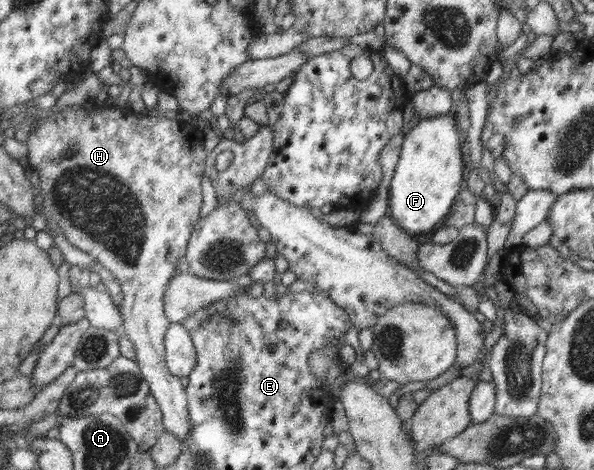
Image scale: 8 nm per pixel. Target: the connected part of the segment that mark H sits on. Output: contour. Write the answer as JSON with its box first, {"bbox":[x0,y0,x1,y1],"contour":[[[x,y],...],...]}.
{"bbox":[25,91,207,442],"contour":[[[158,91],[158,102],[155,106],[155,111],[149,112],[144,110],[142,112],[136,111],[136,114],[126,107],[126,110],[111,110],[102,109],[98,112],[88,112],[83,105],[73,105],[70,107],[56,108],[52,111],[52,115],[48,118],[42,118],[42,122],[38,123],[38,127],[30,132],[25,144],[28,147],[28,154],[26,155],[26,165],[29,166],[33,172],[39,176],[40,188],[42,188],[44,202],[40,205],[44,208],[42,213],[47,220],[47,228],[60,230],[68,242],[88,254],[92,259],[96,260],[102,267],[106,268],[116,278],[117,283],[120,284],[120,292],[122,294],[122,305],[119,308],[120,316],[122,318],[121,333],[126,335],[133,343],[137,352],[136,362],[140,367],[140,374],[148,382],[150,386],[150,393],[159,404],[160,410],[163,414],[163,427],[166,431],[171,432],[181,442],[185,442],[185,438],[189,435],[191,424],[188,416],[187,395],[185,387],[182,386],[181,381],[175,375],[168,371],[165,361],[165,334],[169,327],[168,318],[164,314],[164,298],[165,293],[170,284],[170,280],[178,273],[177,266],[181,260],[184,259],[187,252],[187,246],[192,231],[200,218],[200,208],[202,206],[202,189],[200,183],[204,180],[204,165],[207,157],[206,151],[203,149],[203,131],[192,125],[190,122],[180,121],[176,119],[168,119],[164,116],[167,110],[177,110],[179,105],[174,96],[166,91]]]}

